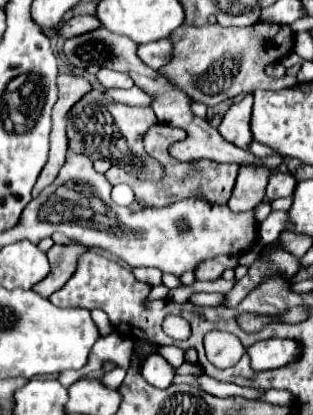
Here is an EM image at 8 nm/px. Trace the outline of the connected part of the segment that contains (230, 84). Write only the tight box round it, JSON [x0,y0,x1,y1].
[159,21,295,107]

